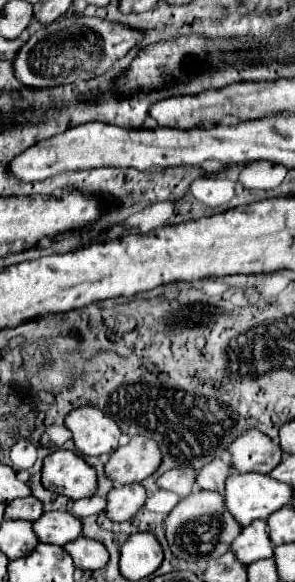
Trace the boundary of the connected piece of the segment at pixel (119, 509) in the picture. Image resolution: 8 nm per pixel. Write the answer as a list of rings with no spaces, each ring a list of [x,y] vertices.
[[[141,483],[131,485],[115,485],[107,495],[107,517],[111,521],[129,521],[135,517],[135,513],[145,505],[147,491]]]

